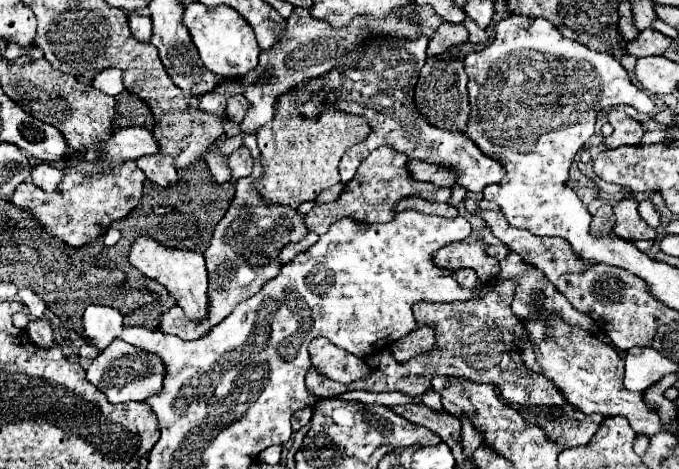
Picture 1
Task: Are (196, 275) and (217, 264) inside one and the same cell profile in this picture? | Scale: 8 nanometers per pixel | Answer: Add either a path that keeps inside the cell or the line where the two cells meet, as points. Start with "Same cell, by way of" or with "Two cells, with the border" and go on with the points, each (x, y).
Two cells, with the border (177, 305), (182, 308), (184, 314), (193, 323), (201, 324), (208, 319), (211, 300), (209, 297), (208, 271), (203, 253)

